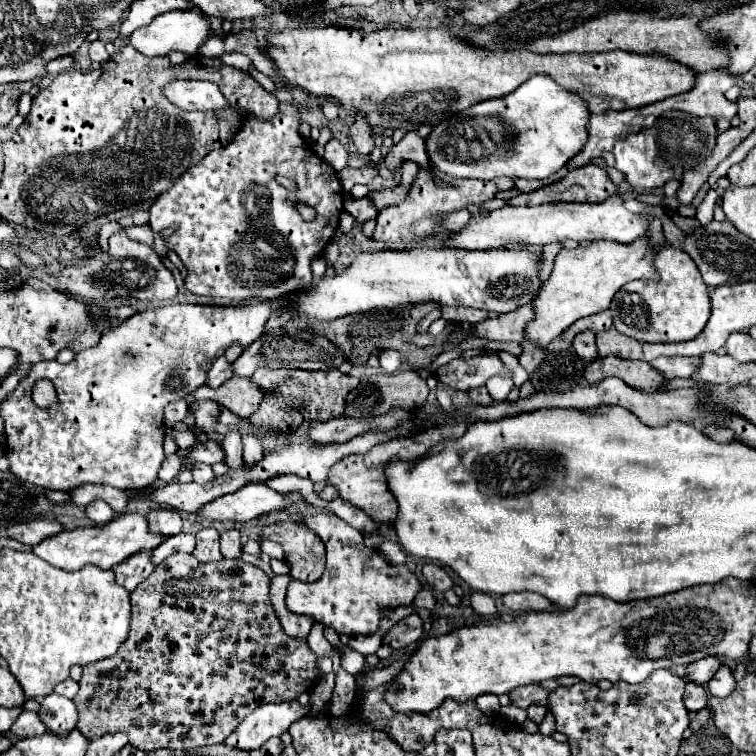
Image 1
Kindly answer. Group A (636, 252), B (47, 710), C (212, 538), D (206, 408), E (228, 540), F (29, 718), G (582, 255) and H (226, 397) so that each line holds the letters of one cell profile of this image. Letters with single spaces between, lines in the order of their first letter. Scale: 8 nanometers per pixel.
A G
B
C
D
E
F
H

